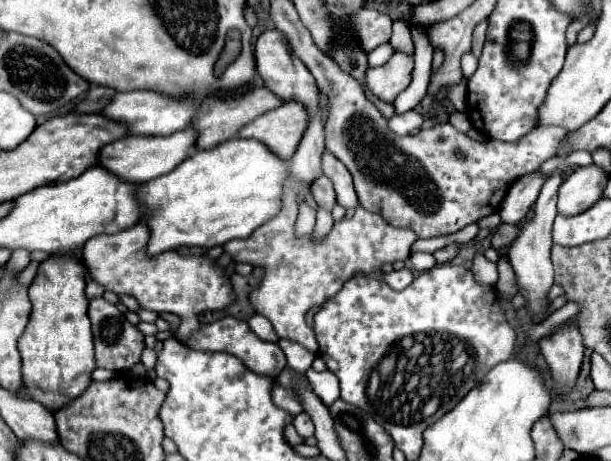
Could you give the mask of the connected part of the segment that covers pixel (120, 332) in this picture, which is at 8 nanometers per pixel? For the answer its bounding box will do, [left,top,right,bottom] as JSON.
[88,297,144,371]

